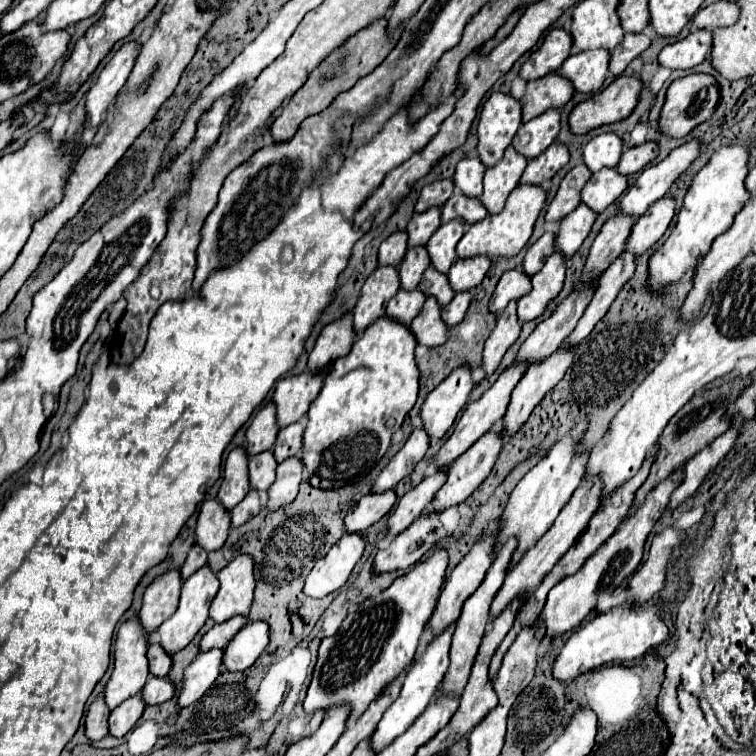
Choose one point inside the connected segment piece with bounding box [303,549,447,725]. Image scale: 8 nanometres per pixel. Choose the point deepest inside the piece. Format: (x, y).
(377, 640)

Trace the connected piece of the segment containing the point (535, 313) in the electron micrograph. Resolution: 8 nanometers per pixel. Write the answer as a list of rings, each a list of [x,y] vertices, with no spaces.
[[[555,251],[547,259],[545,267],[531,277],[533,289],[525,297],[519,299],[517,313],[519,313],[521,323],[537,319],[537,317],[541,317],[545,313],[547,305],[557,297],[557,293],[563,287],[565,269],[567,269],[567,259],[563,257],[563,253]]]

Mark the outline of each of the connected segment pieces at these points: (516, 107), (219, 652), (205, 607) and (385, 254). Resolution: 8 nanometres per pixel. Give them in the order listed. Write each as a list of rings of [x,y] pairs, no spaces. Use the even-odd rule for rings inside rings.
[[[491,93],[485,101],[477,135],[479,135],[479,157],[489,167],[495,165],[505,149],[511,145],[521,125],[521,103],[507,93]]]
[[[209,649],[201,653],[187,669],[181,691],[177,695],[177,705],[187,707],[195,703],[219,677],[223,665],[223,649]]]
[[[203,565],[199,571],[195,571],[183,583],[179,609],[167,621],[163,621],[161,627],[159,627],[159,643],[163,645],[163,649],[167,649],[167,653],[171,653],[171,655],[177,653],[185,645],[189,645],[189,641],[199,633],[199,629],[205,625],[205,621],[209,617],[209,607],[211,607],[211,601],[213,601],[213,597],[215,597],[217,591],[219,591],[219,579],[211,571],[209,565]]]
[[[407,231],[391,233],[379,247],[379,265],[399,265],[407,251]]]

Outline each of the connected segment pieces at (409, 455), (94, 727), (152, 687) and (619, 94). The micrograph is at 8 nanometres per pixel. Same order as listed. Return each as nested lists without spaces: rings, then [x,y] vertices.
[[[423,427],[421,429],[413,429],[413,433],[409,435],[409,439],[401,447],[401,451],[395,457],[391,457],[387,467],[381,471],[381,475],[373,483],[371,491],[383,493],[383,491],[395,487],[403,477],[407,477],[413,471],[413,467],[423,459],[427,449],[429,449],[427,431]]]
[[[101,693],[89,707],[87,711],[87,719],[85,719],[85,731],[87,731],[87,737],[91,743],[103,739],[109,731],[109,715],[111,715],[111,709],[107,707],[105,703],[105,695]]]
[[[149,677],[141,693],[147,705],[157,705],[173,699],[177,695],[177,685],[169,677]]]
[[[619,75],[609,87],[575,105],[569,115],[571,131],[587,133],[589,129],[629,117],[635,105],[639,103],[643,87],[645,85],[639,77]]]

